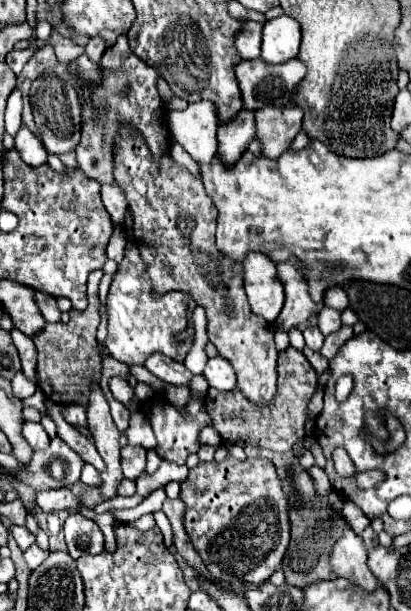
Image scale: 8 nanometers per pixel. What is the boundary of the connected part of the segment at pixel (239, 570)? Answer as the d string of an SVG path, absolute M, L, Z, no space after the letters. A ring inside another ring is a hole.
M227 456L223 462L201 462L199 466L191 468L187 480L181 482L179 498L185 500L187 508L185 530L205 568L215 580L237 586L239 590L243 584L263 584L275 570L281 568L289 546L291 522L287 516L287 496L271 460L247 458L241 462L233 456Z

